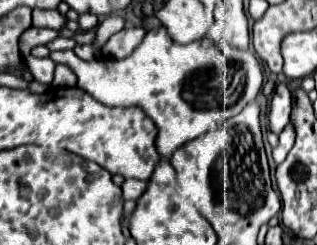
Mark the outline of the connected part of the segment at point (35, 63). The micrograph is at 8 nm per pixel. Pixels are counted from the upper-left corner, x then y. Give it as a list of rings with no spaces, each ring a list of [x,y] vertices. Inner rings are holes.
[[[28,56],[26,62],[30,66],[30,72],[32,72],[34,80],[38,80],[40,84],[50,84],[52,82],[52,78],[54,78],[54,64],[52,64],[52,60]]]

